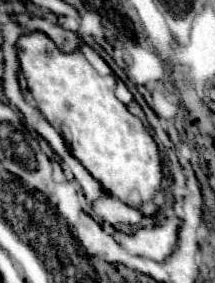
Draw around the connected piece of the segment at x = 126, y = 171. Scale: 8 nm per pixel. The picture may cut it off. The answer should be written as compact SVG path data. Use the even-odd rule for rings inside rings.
M43 32L21 36L17 40L17 56L37 108L65 138L69 152L87 172L131 208L141 208L141 202L151 200L161 188L161 156L143 122L117 100L115 78L101 76L81 52L59 52L55 42Z

